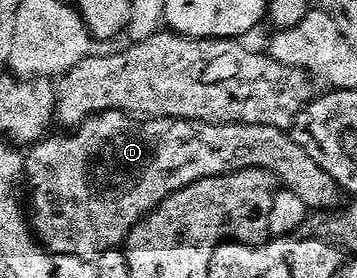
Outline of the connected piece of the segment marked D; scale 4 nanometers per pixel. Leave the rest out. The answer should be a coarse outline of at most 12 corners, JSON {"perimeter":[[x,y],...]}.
{"perimeter":[[96,113],[30,146],[29,225],[96,259],[169,195],[264,169],[337,182],[290,132]]}

